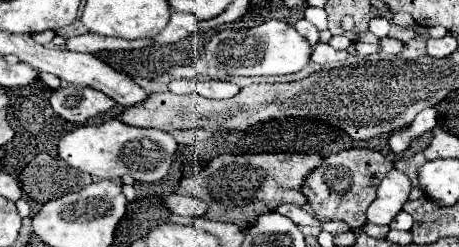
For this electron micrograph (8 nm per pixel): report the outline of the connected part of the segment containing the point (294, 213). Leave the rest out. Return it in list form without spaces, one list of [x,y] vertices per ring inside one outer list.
[[[283,204],[277,208],[277,212],[291,218],[297,226],[317,226],[319,224],[319,220],[315,216],[311,216],[309,212],[305,212],[303,208],[299,208],[295,204]]]

